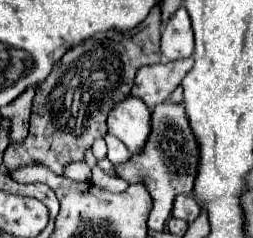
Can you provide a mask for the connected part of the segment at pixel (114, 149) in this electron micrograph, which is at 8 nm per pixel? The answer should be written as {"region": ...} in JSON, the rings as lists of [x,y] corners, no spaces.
{"region":[[[106,135],[104,141],[106,141],[106,145],[108,145],[108,159],[110,159],[112,163],[122,163],[122,161],[130,159],[130,153],[128,153],[128,149],[124,147],[124,143],[120,143],[120,139],[116,139],[114,135]]]}

